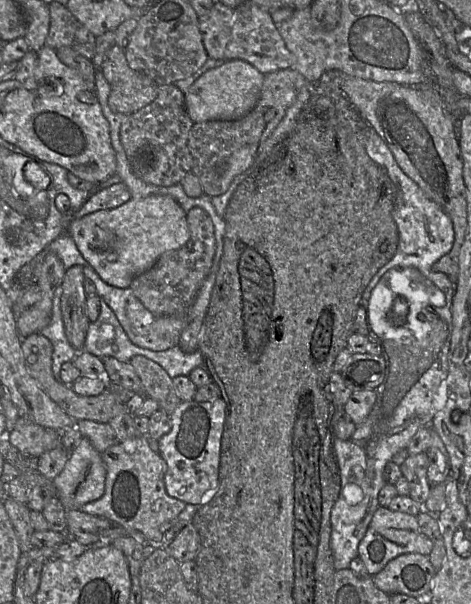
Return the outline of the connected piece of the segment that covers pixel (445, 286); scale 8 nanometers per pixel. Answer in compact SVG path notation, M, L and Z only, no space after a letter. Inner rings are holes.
M368 125L366 152L376 164L386 170L396 187L392 216L398 230L398 247L395 255L384 265L385 274L372 289L366 308L370 338L381 345L381 356L385 360L384 379L375 389L376 401L365 421L357 425L350 439L335 438L333 442L341 477L339 497L331 511L330 546L336 571L349 568L350 562L359 556L359 543L364 537L375 511L380 506L378 495L386 484L383 478L386 464L392 461L398 451L407 449L411 439L421 427L431 427L433 417L447 399L448 353L452 335L451 306L454 283L445 273L432 269L433 264L447 254L453 246L454 230L451 219L402 171L386 143L370 125ZM398 296L405 298L409 305L409 314L404 325L397 325L390 320L391 309ZM354 466L363 468L364 478L357 479L352 474Z

